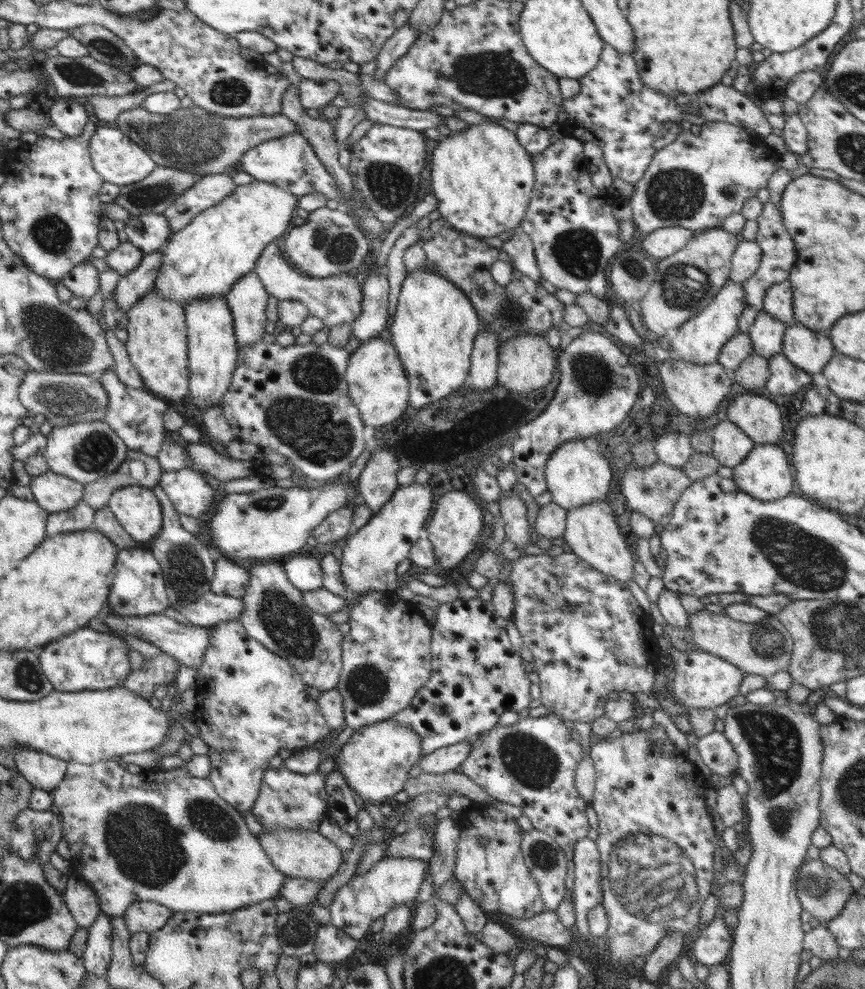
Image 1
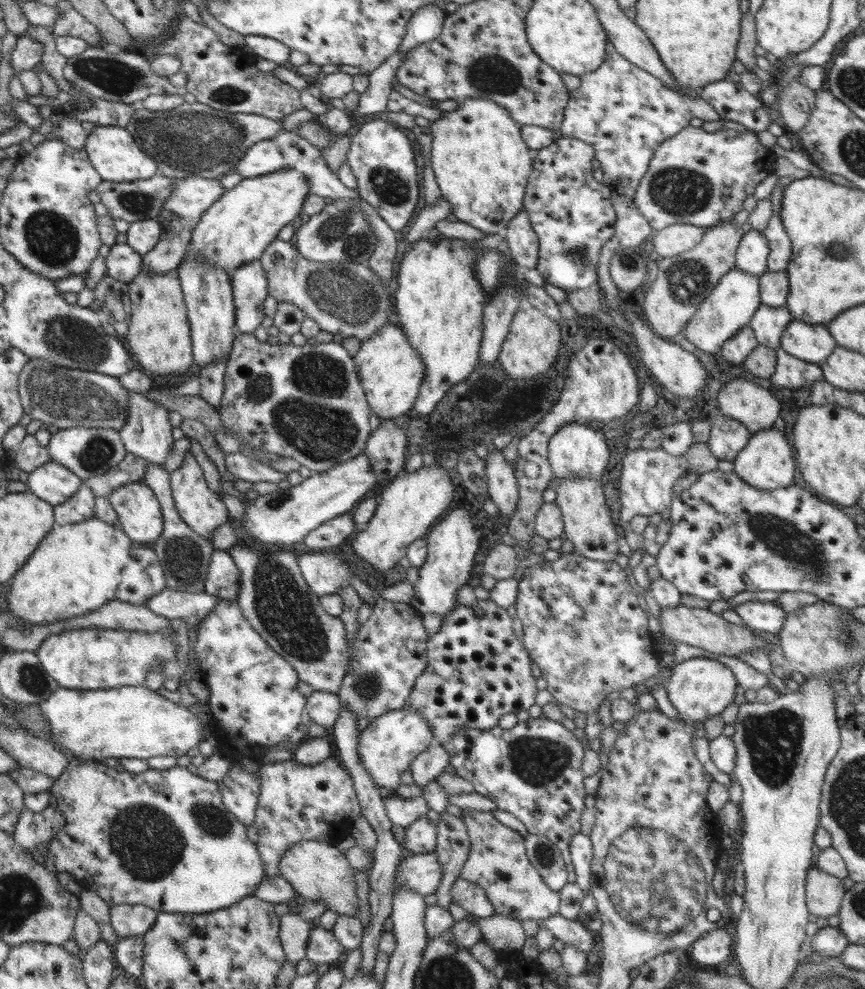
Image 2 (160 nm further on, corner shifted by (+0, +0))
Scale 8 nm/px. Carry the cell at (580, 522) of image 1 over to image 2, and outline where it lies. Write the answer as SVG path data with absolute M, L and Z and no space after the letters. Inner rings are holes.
M566 478L553 481L551 486L556 491L555 504L561 511L566 540L574 544L574 552L600 562L616 560L620 553L617 540L622 535L622 529L612 522L601 482L594 478Z

